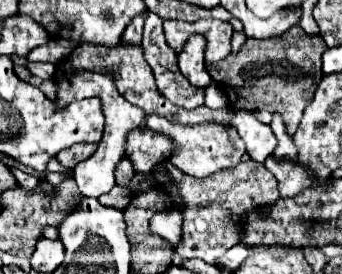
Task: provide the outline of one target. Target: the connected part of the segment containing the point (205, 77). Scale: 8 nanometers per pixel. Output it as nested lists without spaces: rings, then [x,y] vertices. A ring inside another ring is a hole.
[[[203,34],[189,36],[185,48],[179,54],[179,68],[191,80],[191,84],[207,88],[213,80],[205,68],[205,58],[203,58],[205,46],[207,46],[207,42],[205,42]]]

